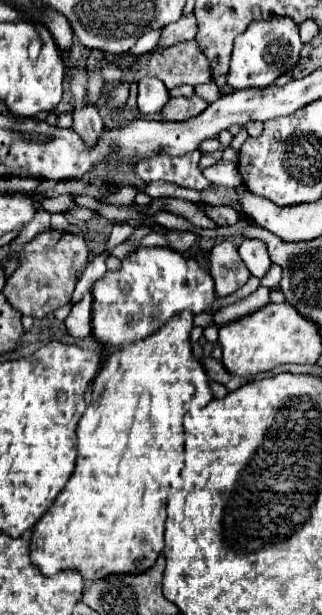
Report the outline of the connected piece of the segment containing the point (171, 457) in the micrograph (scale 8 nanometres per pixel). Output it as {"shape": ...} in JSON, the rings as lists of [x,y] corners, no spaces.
{"shape":[[[181,312],[175,318],[171,318],[171,322],[167,322],[155,334],[151,334],[151,336],[139,340],[139,342],[127,344],[123,350],[105,358],[101,370],[97,372],[97,376],[93,380],[93,400],[91,400],[91,404],[87,406],[85,414],[81,416],[81,420],[77,424],[77,442],[75,442],[77,462],[75,462],[75,470],[73,470],[67,486],[59,492],[53,506],[33,526],[33,532],[31,532],[31,562],[45,576],[53,576],[53,574],[63,572],[63,570],[75,570],[83,576],[85,584],[89,584],[89,582],[95,582],[99,578],[107,578],[111,574],[143,574],[163,554],[163,532],[165,532],[165,516],[167,514],[165,514],[161,486],[167,486],[163,482],[163,474],[165,472],[177,472],[179,466],[183,464],[183,424],[181,422],[183,422],[183,414],[185,414],[185,402],[187,400],[213,400],[207,374],[205,374],[203,366],[199,364],[199,360],[191,352],[191,344],[189,344],[191,328],[193,328],[193,314],[191,312]]]}

